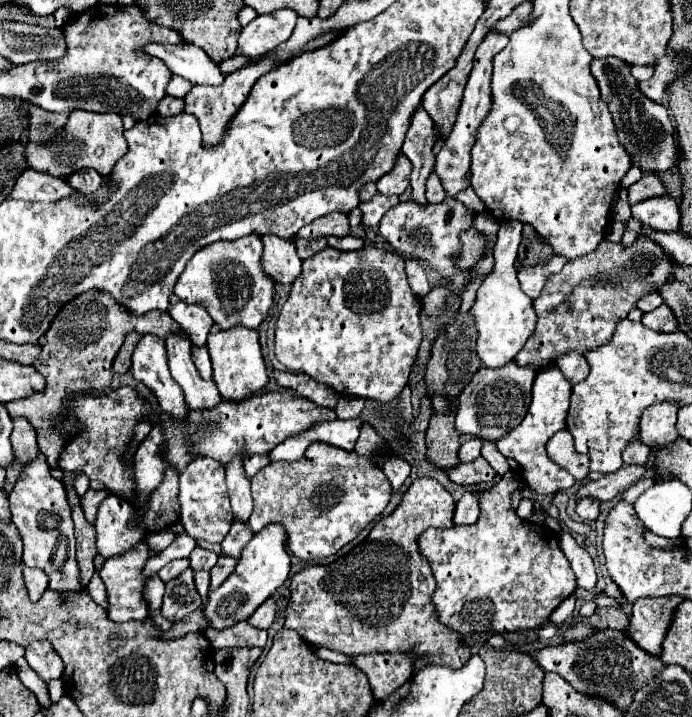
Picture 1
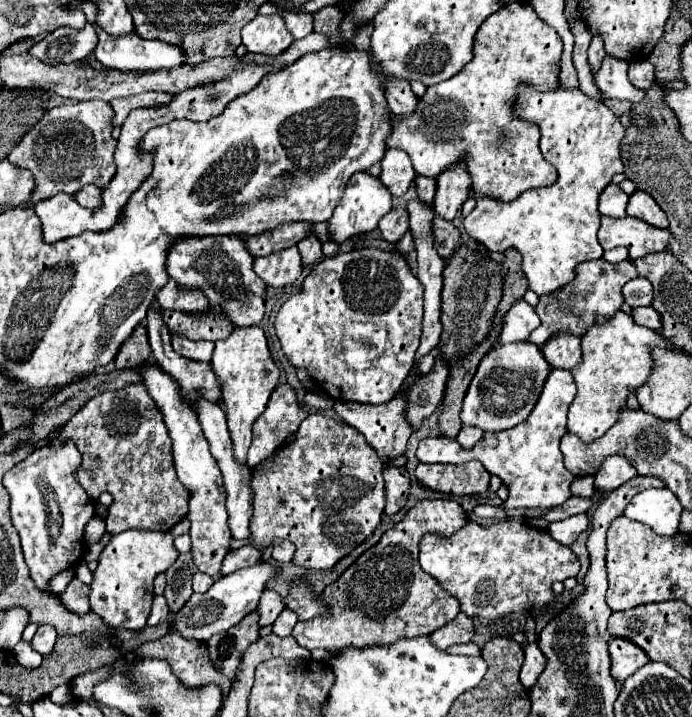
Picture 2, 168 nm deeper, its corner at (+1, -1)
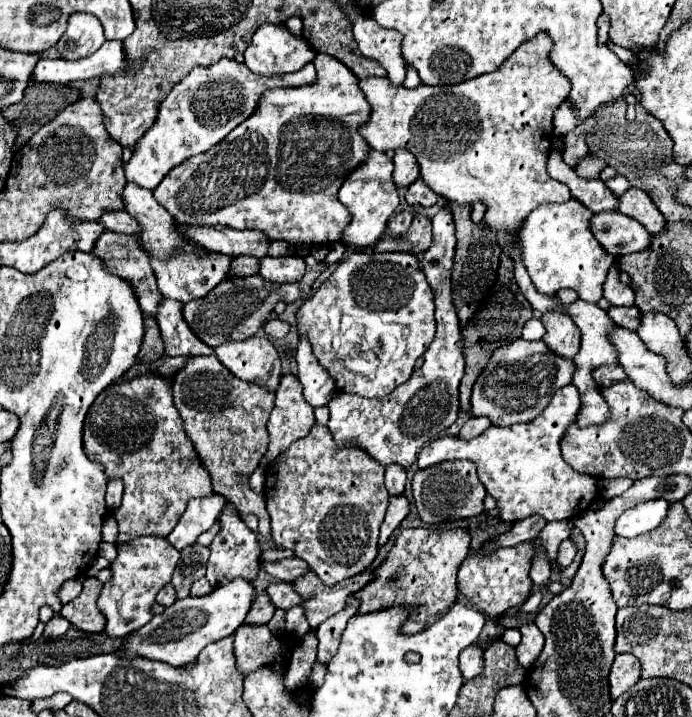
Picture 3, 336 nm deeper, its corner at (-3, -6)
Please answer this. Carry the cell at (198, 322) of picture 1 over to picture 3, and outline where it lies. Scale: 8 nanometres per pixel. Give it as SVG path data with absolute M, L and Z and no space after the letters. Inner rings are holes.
M198 248L198 250L192 250L192 252L176 250L172 254L172 258L168 258L168 260L152 258L152 254L148 250L146 250L146 254L150 258L150 266L154 270L154 276L156 276L156 282L158 282L158 290L162 292L162 296L180 300L184 304L208 294L220 280L226 278L228 266L232 262L232 256L218 254L218 252L208 252L204 248Z

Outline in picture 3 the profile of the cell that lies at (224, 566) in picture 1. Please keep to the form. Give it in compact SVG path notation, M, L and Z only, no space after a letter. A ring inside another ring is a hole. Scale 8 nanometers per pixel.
M290 558L290 560L280 560L280 562L264 562L262 570L272 574L278 580L288 580L294 582L300 578L300 574L308 574L310 568L304 560L300 558Z

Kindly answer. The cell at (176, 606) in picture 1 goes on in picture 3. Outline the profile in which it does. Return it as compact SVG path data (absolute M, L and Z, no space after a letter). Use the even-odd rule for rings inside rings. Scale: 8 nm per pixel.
M192 544L184 550L180 550L180 560L178 560L174 576L172 576L172 586L176 588L178 598L190 596L192 582L206 574L208 556L210 556L208 546L200 546L200 544Z

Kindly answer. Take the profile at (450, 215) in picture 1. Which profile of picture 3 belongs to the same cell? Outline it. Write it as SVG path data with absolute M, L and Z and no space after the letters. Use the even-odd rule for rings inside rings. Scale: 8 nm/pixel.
M398 212L398 214L394 214L390 218L390 222L388 222L388 232L394 234L394 236L404 234L410 228L412 218L414 218L414 212Z

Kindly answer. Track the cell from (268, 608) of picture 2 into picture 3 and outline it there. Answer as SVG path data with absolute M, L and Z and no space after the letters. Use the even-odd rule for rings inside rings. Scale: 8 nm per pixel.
M290 582L270 584L270 586L268 586L268 594L270 594L274 606L276 606L276 608L282 608L282 610L288 610L288 608L292 608L292 606L302 604L300 594L294 590L294 586L292 586Z

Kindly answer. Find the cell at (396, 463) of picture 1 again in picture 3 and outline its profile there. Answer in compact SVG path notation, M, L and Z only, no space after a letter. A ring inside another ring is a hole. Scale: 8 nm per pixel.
M400 496L400 498L390 498L390 506L388 506L388 512L386 512L386 518L380 526L380 540L378 540L378 548L382 548L390 534L400 526L400 522L408 516L410 512L410 506L408 506L408 500L406 496Z

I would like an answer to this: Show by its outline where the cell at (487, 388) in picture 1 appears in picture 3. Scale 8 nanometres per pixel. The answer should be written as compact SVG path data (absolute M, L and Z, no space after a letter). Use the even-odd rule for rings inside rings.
M518 338L516 342L498 348L488 360L486 368L474 384L470 412L474 416L488 416L496 426L530 422L548 406L550 400L544 398L552 398L556 390L568 386L572 382L574 372L574 360L552 354L552 350L540 340L528 342L524 338Z

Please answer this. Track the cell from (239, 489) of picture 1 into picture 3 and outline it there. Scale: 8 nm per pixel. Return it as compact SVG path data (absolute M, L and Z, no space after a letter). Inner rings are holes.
M252 336L242 342L226 342L216 350L218 360L240 380L276 390L282 376L282 362L268 338Z

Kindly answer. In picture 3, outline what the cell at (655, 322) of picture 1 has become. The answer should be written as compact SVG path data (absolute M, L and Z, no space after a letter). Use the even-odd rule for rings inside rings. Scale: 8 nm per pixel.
M610 306L606 312L608 312L610 320L616 322L618 326L622 326L622 328L636 330L636 326L640 326L640 310L636 306L632 306L632 308L616 308L616 306Z

